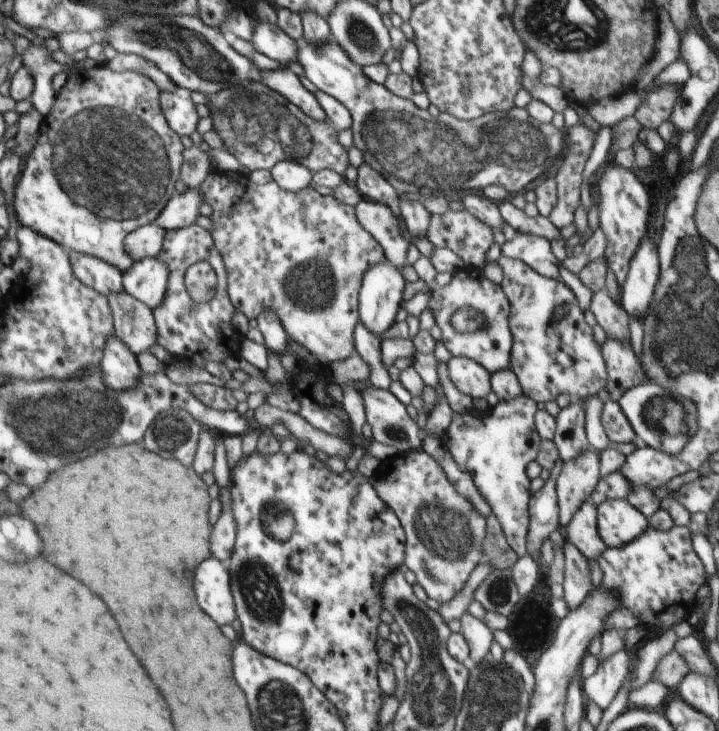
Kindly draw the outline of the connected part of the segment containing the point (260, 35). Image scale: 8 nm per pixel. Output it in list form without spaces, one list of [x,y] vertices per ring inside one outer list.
[[[259,21],[251,43],[256,51],[278,60],[283,66],[298,60],[299,41],[289,37],[278,25]]]

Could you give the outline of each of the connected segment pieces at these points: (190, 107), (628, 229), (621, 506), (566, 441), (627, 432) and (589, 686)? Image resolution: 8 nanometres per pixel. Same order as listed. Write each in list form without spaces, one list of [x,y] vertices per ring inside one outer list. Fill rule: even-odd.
[[[171,91],[162,92],[159,99],[168,124],[180,136],[190,136],[200,119],[193,100],[184,99]]]
[[[610,163],[602,178],[596,184],[600,192],[599,227],[604,231],[607,238],[605,258],[607,265],[616,275],[619,290],[622,292],[623,285],[627,281],[630,261],[635,255],[641,240],[646,237],[648,216],[650,214],[650,196],[642,182],[638,180],[629,169]]]
[[[627,498],[605,500],[596,508],[597,531],[607,547],[623,547],[649,526],[648,519]]]
[[[584,400],[572,401],[555,416],[557,424],[553,441],[564,462],[574,460],[580,453],[590,450],[585,431]]]
[[[605,402],[602,422],[609,440],[612,440],[612,442],[633,442],[634,444],[640,444],[630,421],[621,410],[619,402]]]
[[[618,651],[609,657],[600,657],[597,671],[584,679],[584,698],[594,701],[602,710],[614,700],[623,682],[629,676],[630,652]]]

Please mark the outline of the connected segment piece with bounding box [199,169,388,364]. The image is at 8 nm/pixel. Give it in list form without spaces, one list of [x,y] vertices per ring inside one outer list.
[[[212,169],[199,188],[203,201],[212,207],[212,214],[209,218],[212,221],[212,231],[214,244],[220,252],[227,272],[227,291],[230,300],[233,302],[235,310],[239,310],[246,318],[257,318],[262,311],[272,311],[280,319],[284,330],[288,336],[305,346],[311,354],[321,359],[324,363],[336,363],[352,356],[356,352],[354,344],[354,329],[360,322],[358,308],[358,293],[362,286],[365,272],[372,266],[388,262],[385,252],[380,243],[358,222],[355,208],[338,201],[334,195],[320,195],[314,187],[310,186],[299,191],[284,190],[276,181],[271,181],[265,185],[259,185],[250,181],[244,188],[242,182],[236,182],[227,174]]]

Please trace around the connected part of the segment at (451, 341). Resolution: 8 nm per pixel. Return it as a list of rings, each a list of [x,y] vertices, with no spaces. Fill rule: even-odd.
[[[466,266],[453,274],[446,286],[435,286],[428,301],[428,310],[442,332],[441,341],[453,357],[468,357],[481,364],[490,374],[510,369],[513,336],[509,329],[509,300],[504,289],[489,281],[483,270]],[[464,308],[468,314],[468,332],[458,332],[451,323],[451,316]]]

